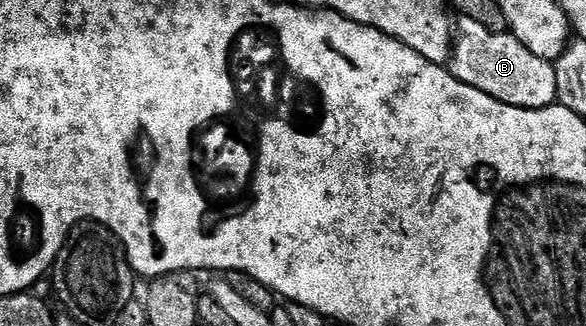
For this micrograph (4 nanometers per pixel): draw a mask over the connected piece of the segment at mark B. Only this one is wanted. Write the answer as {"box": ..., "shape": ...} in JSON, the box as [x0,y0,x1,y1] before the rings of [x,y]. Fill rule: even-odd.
{"box":[449,16,557,109],"shape":[[[468,16],[456,21],[449,71],[459,81],[506,105],[521,109],[543,109],[557,102],[557,76],[552,61],[533,54],[510,32],[493,32]]]}

